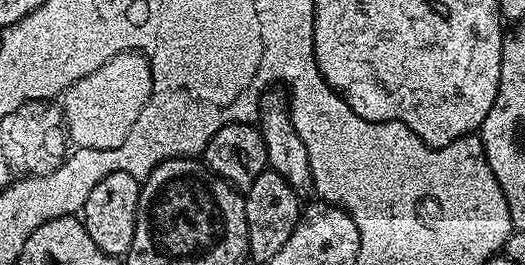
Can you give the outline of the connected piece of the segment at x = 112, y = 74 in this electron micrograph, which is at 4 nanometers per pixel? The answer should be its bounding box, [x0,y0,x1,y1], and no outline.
[59,55,149,152]

